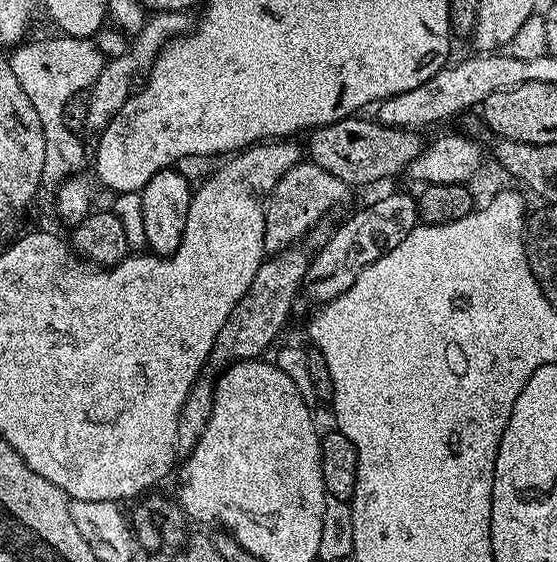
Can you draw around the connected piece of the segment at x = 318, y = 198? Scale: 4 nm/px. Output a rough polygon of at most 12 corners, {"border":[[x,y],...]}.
{"border":[[303,161],[266,196],[264,249],[293,247],[348,184]]}

